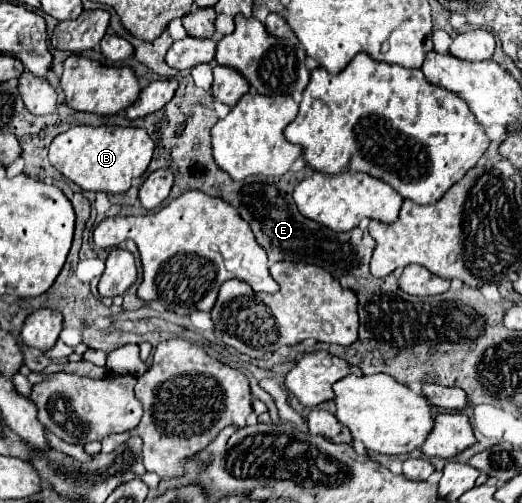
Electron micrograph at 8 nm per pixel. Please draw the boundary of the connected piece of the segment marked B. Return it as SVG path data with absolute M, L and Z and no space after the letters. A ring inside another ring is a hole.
M70 127L68 131L54 137L48 149L48 159L52 167L82 187L84 191L104 191L104 193L124 193L130 189L132 179L140 177L152 159L154 141L144 129L138 127Z

